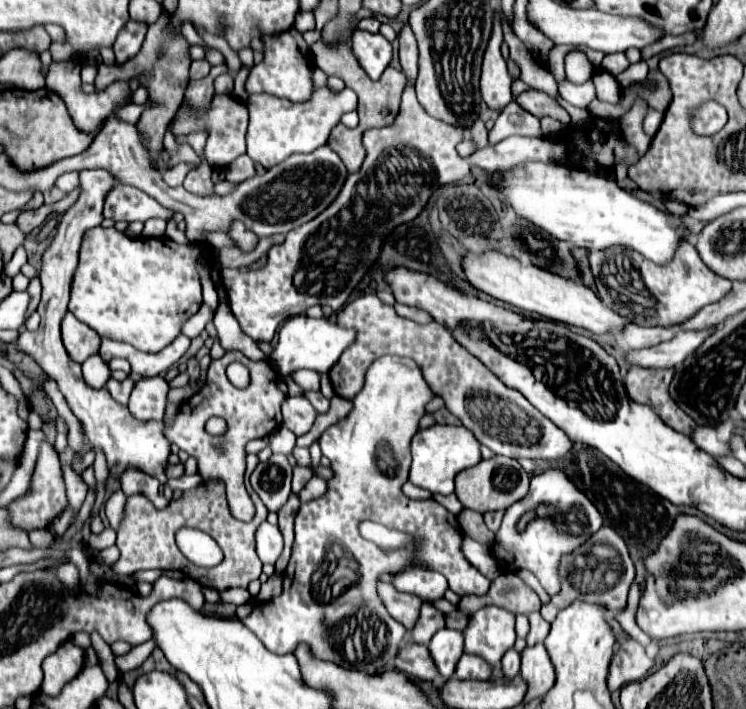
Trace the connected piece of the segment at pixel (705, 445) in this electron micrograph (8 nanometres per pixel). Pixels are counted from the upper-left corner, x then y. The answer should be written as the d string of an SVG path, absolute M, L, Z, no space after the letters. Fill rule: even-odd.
M695 426L695 430L691 432L691 440L693 440L701 450L705 450L705 452L711 454L711 456L725 456L725 454L729 454L727 442L721 442L721 440L717 438L715 428L711 428L711 426Z

